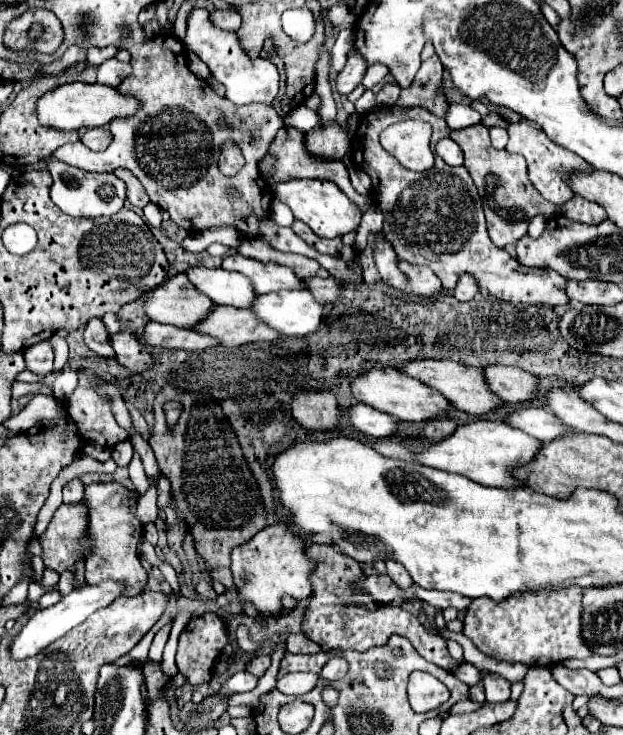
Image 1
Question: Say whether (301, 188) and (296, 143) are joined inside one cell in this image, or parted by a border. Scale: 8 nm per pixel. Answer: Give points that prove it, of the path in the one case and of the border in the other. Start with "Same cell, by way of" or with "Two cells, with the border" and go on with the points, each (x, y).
Two cells, with the border (271, 186), (275, 185), (275, 182), (287, 181), (291, 178), (318, 178), (334, 181), (360, 208), (363, 214)

